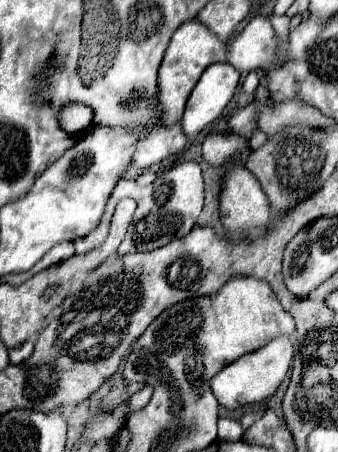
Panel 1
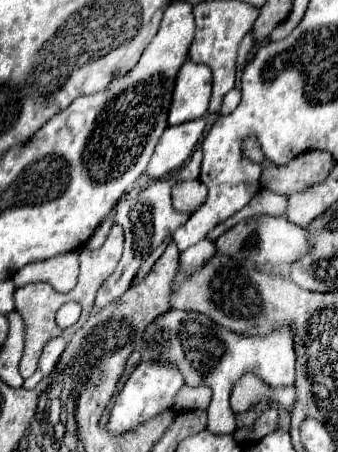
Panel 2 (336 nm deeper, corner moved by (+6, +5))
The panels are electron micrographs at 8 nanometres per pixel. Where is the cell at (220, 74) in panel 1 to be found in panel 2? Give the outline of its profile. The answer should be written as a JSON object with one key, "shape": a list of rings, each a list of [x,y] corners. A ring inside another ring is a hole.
{"shape":[[[184,62],[176,74],[168,124],[176,126],[202,118],[208,110],[210,92],[212,92],[210,68],[194,62]]]}

